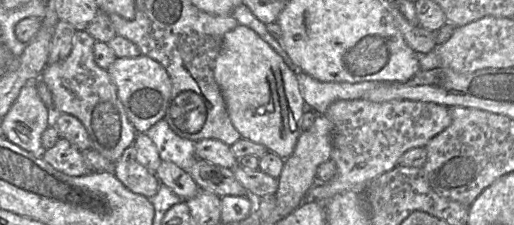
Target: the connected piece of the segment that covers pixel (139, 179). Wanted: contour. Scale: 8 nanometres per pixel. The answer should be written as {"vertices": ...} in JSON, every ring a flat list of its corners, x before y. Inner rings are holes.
{"vertices":[[133,144,114,164,113,173,131,192,149,199,154,197,161,185,157,176,136,160,136,149]]}

